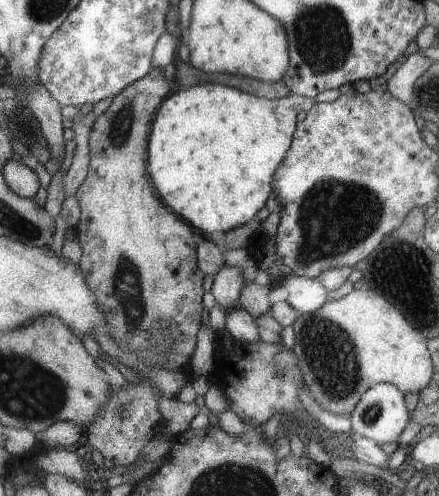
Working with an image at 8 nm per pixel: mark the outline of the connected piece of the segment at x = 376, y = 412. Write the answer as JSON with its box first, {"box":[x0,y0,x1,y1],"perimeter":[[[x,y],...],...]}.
{"box":[351,382,410,446],"perimeter":[[[388,382],[370,386],[354,406],[351,415],[351,434],[356,438],[361,436],[373,439],[379,446],[383,442],[397,442],[399,435],[410,422],[404,396],[405,394],[397,385]]]}

